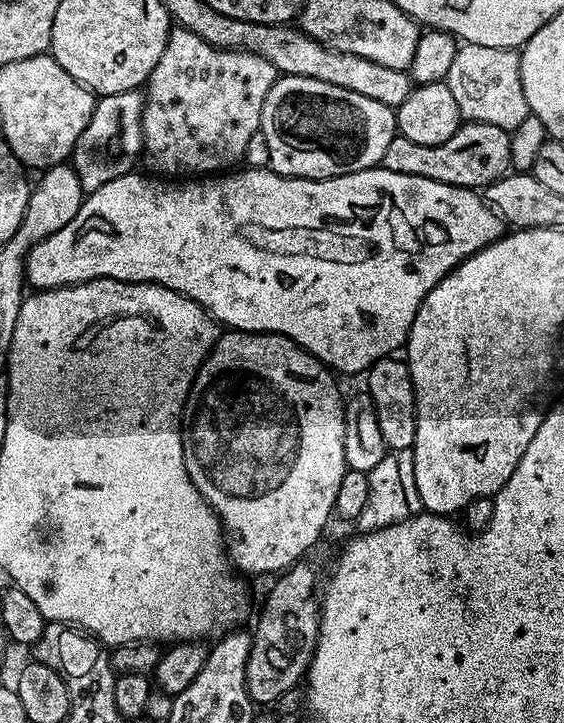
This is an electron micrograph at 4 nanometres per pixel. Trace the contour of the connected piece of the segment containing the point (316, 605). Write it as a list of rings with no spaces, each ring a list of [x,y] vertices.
[[[297,562],[291,568],[275,577],[276,585],[268,592],[264,600],[264,609],[256,620],[256,633],[250,636],[250,658],[246,662],[246,690],[250,694],[253,705],[272,706],[281,696],[293,691],[296,683],[305,679],[308,666],[312,661],[312,652],[316,649],[316,639],[320,629],[320,601],[316,587],[321,587],[322,576],[316,573],[316,568],[308,562]]]

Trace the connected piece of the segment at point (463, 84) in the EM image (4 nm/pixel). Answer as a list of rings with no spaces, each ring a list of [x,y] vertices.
[[[461,43],[454,54],[454,62],[450,62],[446,83],[465,121],[498,126],[510,134],[530,115],[526,94],[522,94],[517,49]]]

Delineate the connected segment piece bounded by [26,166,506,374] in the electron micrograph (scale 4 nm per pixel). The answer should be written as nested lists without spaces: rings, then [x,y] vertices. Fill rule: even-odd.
[[[382,166],[375,168],[367,168],[361,172],[354,174],[346,174],[345,176],[335,176],[329,180],[300,180],[297,176],[279,176],[277,172],[273,172],[268,168],[250,168],[245,167],[244,172],[233,171],[231,174],[204,174],[199,178],[153,178],[151,175],[139,176],[136,170],[127,172],[124,176],[114,178],[110,182],[106,182],[106,186],[102,186],[98,190],[87,193],[82,202],[82,206],[78,210],[78,214],[74,214],[73,220],[66,222],[66,226],[62,226],[62,230],[58,230],[54,234],[50,234],[45,240],[39,240],[28,251],[26,257],[26,280],[33,289],[47,290],[49,288],[63,288],[66,284],[81,284],[87,280],[101,280],[102,278],[110,278],[118,282],[130,282],[131,284],[159,284],[161,288],[169,288],[183,296],[189,296],[198,306],[202,306],[204,311],[212,317],[217,325],[223,326],[228,330],[235,330],[237,332],[277,332],[283,336],[288,336],[292,341],[300,347],[305,348],[311,356],[316,357],[324,363],[329,369],[340,372],[360,372],[360,374],[367,373],[374,362],[383,360],[385,356],[391,356],[399,353],[408,343],[408,335],[410,334],[410,326],[414,322],[414,318],[418,314],[418,310],[422,306],[422,302],[426,298],[426,294],[430,294],[430,290],[434,290],[434,286],[438,286],[438,282],[442,282],[442,278],[446,278],[448,272],[453,272],[460,263],[466,258],[470,258],[476,252],[480,252],[486,246],[493,244],[495,240],[499,240],[501,236],[505,235],[506,225],[501,220],[500,215],[488,205],[487,200],[479,191],[471,188],[459,188],[453,184],[446,182],[438,182],[434,178],[422,178],[414,174],[394,174],[394,170],[386,170]]]

